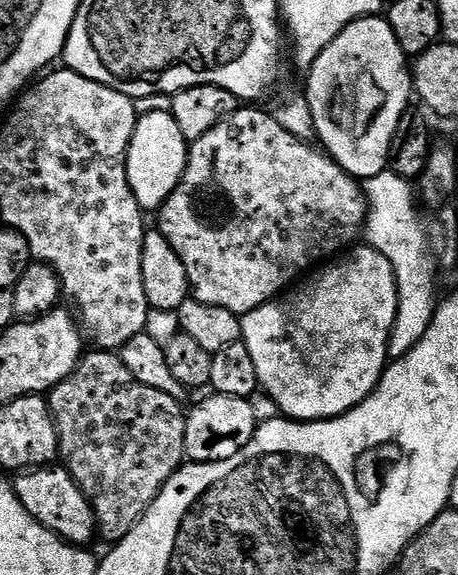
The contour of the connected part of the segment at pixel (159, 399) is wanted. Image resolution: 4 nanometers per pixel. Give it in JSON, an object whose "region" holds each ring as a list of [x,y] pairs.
{"region":[[[102,349],[88,350],[80,358],[75,372],[65,381],[61,381],[56,387],[51,388],[49,392],[49,406],[51,409],[51,420],[55,423],[57,437],[59,438],[59,459],[62,466],[67,468],[67,472],[73,477],[73,481],[77,481],[81,493],[85,493],[85,497],[91,502],[98,534],[100,536],[104,535],[109,541],[108,544],[114,545],[135,528],[137,521],[141,521],[141,517],[153,505],[153,501],[159,496],[164,485],[179,471],[180,467],[184,466],[187,454],[185,435],[187,433],[188,412],[185,410],[184,404],[174,400],[169,393],[150,388],[148,385],[143,385],[140,381],[137,381],[137,378],[133,377],[133,373],[125,367],[116,352]]]}

